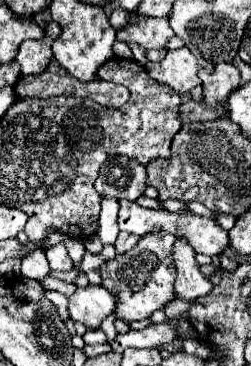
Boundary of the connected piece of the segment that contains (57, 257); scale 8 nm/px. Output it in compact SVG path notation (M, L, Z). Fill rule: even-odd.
M62 243L50 247L50 249L46 251L46 257L48 257L50 269L58 269L58 271L70 271L70 269L72 269L72 259L68 257L66 247L64 247Z

